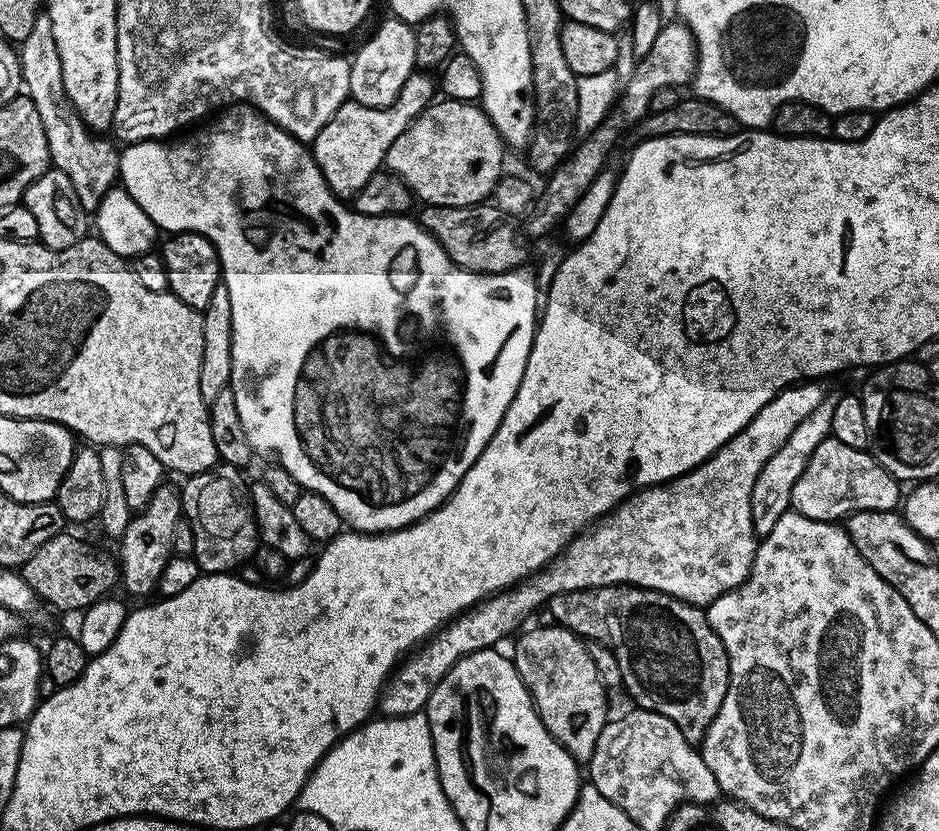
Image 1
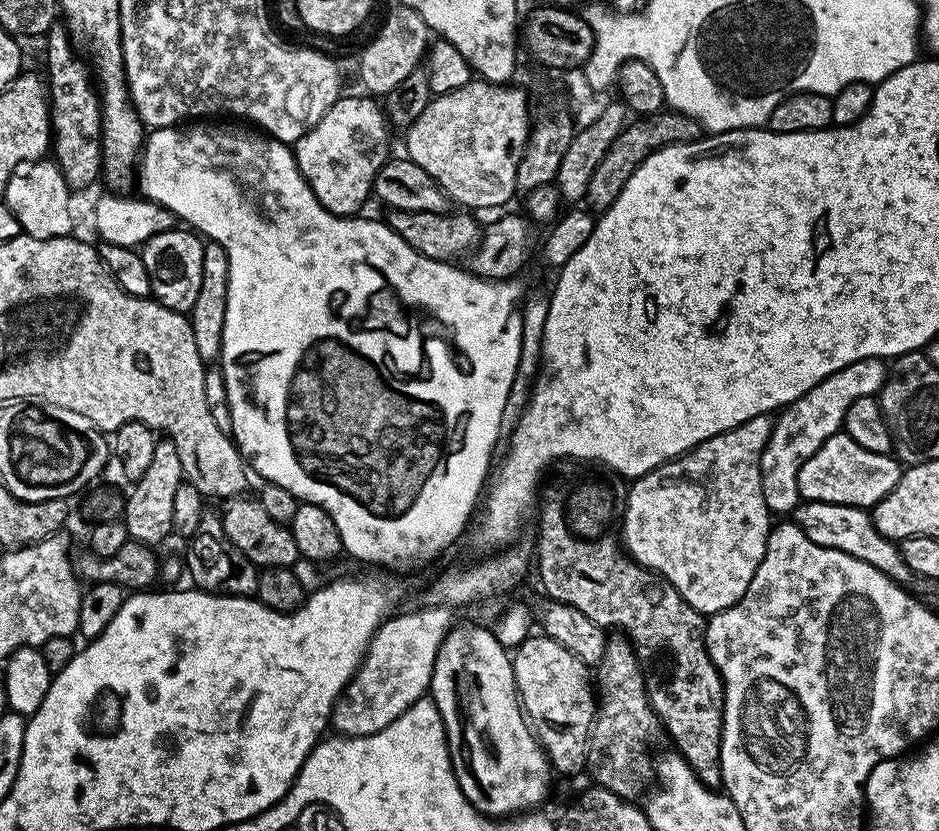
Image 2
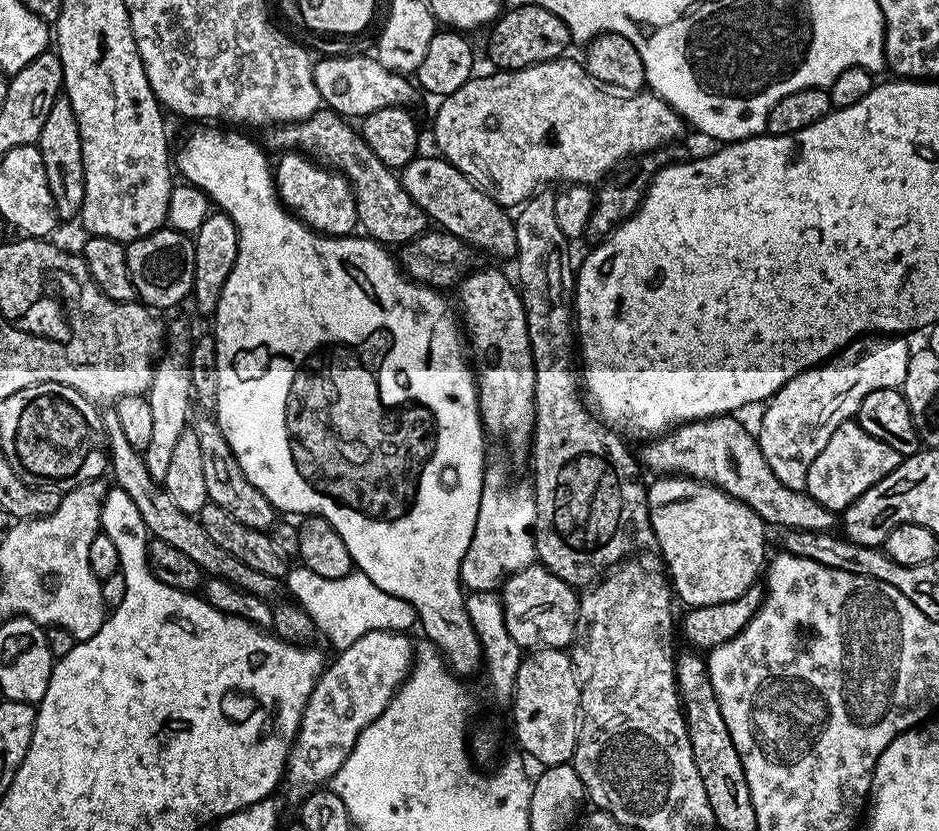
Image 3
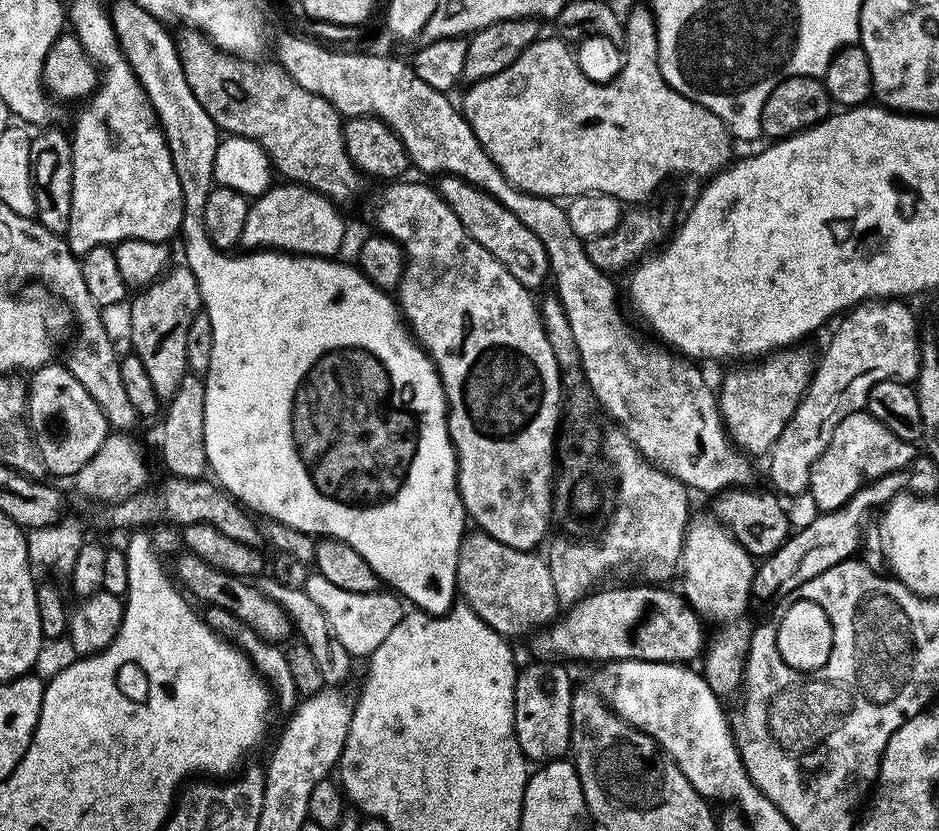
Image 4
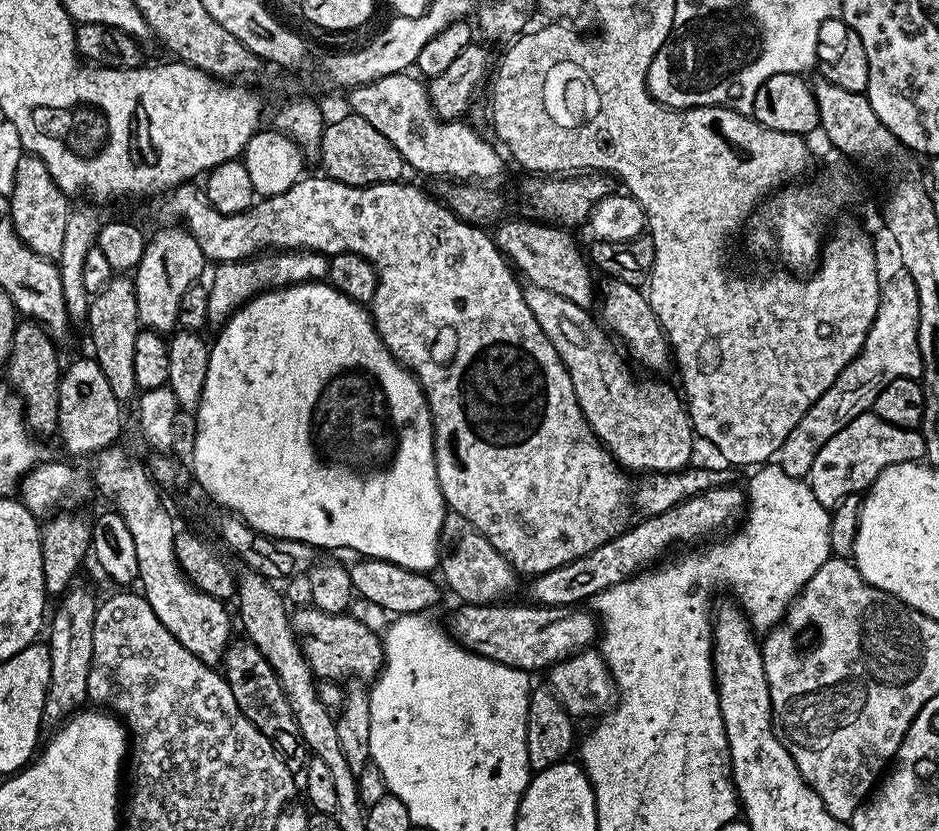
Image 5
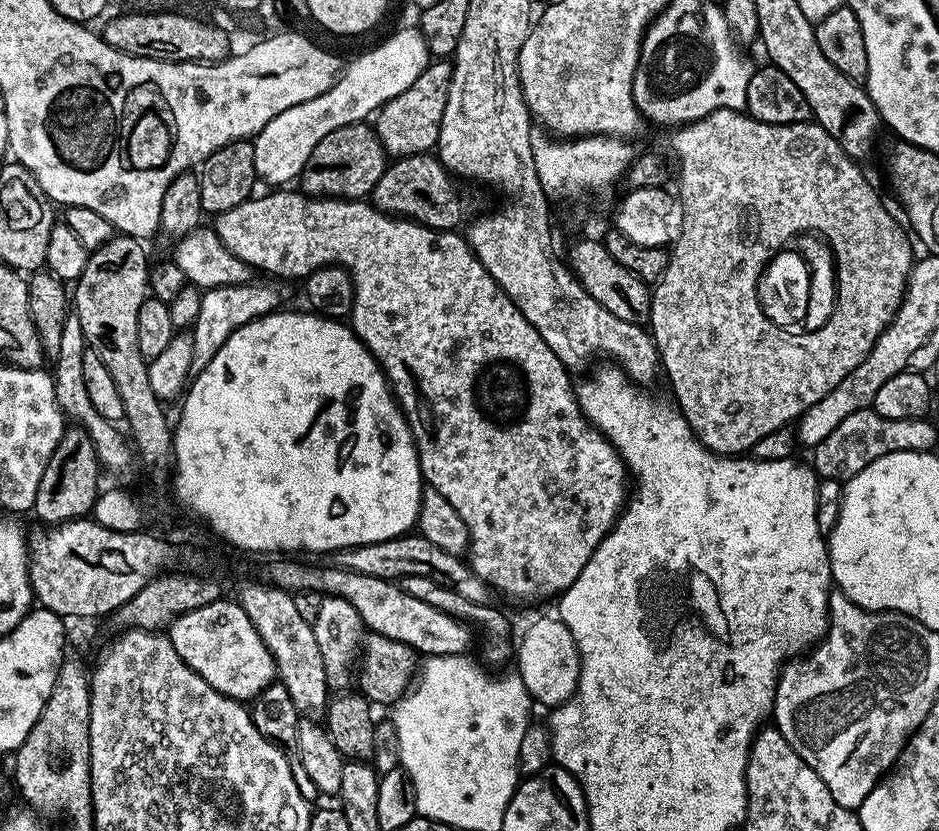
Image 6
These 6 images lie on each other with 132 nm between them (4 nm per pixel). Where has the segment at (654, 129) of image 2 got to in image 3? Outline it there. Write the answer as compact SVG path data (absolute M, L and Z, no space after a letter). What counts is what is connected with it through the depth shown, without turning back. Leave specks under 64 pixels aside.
M673 142L664 144L661 148L655 148L653 152L639 153L621 164L595 189L583 239L599 242L607 238L620 223L629 220L639 210L644 200L644 191L647 190L653 178L659 174L660 169L670 164L685 164L689 158L690 152L684 142Z

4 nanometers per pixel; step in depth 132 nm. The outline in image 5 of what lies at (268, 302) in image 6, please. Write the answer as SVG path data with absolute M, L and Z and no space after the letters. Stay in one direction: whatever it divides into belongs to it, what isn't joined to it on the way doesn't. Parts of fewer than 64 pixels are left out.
M264 250L244 260L225 260L215 265L216 273L208 289L208 319L216 326L236 309L259 296L261 292L271 292L273 288L289 288L291 284L318 284L328 279L328 257L323 252L303 250Z

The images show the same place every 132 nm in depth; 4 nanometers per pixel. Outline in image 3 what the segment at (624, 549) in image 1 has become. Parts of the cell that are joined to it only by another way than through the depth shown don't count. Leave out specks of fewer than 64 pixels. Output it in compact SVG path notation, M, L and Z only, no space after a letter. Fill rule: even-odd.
M664 474L651 485L647 485L648 493L648 524L650 532L656 535L656 544L660 547L660 552L664 555L664 560L668 563L666 567L667 575L670 577L671 587L674 589L675 595L685 600L685 605L695 606L698 604L721 604L722 602L730 602L734 598L738 598L747 589L753 587L757 583L756 575L761 575L762 569L766 564L766 556L764 560L764 531L766 525L764 520L754 510L750 510L750 506L746 506L741 500L736 500L732 496L727 496L720 488L716 488L713 484L705 484L703 480L692 480L688 476L677 476L675 474ZM404 632L363 634L348 649L335 653L336 661L325 667L300 719L300 729L288 755L286 788L307 794L327 785L346 762L356 739L392 701L392 695L408 678L414 663L414 644Z

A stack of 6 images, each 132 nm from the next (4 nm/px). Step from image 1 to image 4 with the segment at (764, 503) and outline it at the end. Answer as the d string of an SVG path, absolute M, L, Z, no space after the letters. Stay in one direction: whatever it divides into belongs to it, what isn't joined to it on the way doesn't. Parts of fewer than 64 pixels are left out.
M899 299L894 300L873 300L863 304L857 304L839 321L836 333L832 336L832 341L828 344L828 349L824 352L824 357L819 357L815 365L812 381L808 384L808 391L805 392L798 410L786 422L786 430L778 438L778 442L772 448L768 460L768 472L772 475L771 487L777 493L785 497L796 496L807 493L810 482L810 470L814 462L830 446L830 438L834 434L834 426L842 422L850 414L861 411L868 403L870 390L878 386L878 382L883 380L902 380L905 382L915 381L920 369L920 349L918 339L916 340L916 316L907 308L907 303Z

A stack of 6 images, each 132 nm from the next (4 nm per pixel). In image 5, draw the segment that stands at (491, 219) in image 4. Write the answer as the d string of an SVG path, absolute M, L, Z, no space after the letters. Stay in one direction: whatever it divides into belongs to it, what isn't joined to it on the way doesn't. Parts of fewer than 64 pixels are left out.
M531 218L508 219L501 219L495 225L494 239L496 247L504 253L513 269L528 284L538 286L542 290L550 290L550 294L562 294L562 298L591 309L598 296L594 284L592 288L594 272L590 267L589 257L580 253L572 234L563 227Z

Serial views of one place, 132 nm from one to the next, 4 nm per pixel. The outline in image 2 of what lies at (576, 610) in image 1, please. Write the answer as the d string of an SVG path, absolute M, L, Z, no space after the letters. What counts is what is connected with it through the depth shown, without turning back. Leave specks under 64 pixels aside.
M611 479L572 480L565 488L543 493L538 504L540 529L536 532L536 568L540 571L540 584L549 596L549 601L578 609L599 628L622 630L636 650L636 658L640 661L644 673L648 701L656 711L656 719L662 725L663 731L665 728L672 735L672 740L676 743L675 751L684 757L703 784L719 785L720 743L724 725L724 681L721 680L720 671L714 666L704 644L705 617L685 602L682 594L678 594L678 590L670 581L659 576L657 572L640 567L624 551L616 535L622 519L626 484L623 479Z

